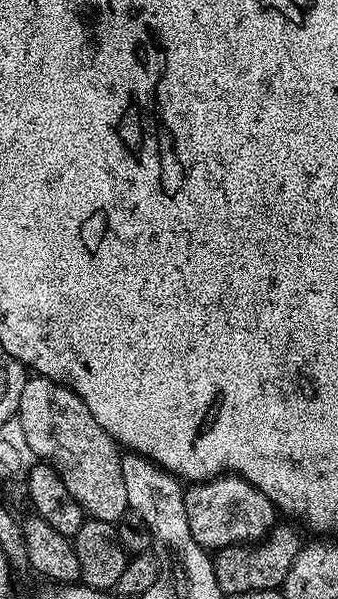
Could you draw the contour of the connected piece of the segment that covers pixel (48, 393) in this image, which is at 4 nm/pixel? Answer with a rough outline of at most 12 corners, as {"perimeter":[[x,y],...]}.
{"perimeter":[[31,377],[29,449],[88,516],[128,514],[117,444],[81,397]]}

